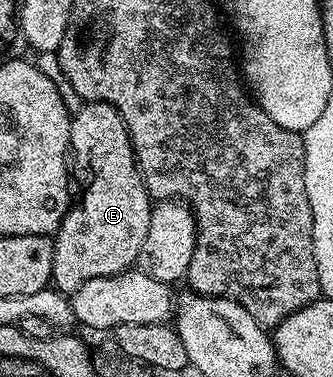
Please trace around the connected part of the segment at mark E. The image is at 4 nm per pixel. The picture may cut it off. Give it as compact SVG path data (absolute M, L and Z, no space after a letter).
M92 100L82 107L71 118L69 149L69 172L77 185L77 199L67 209L65 218L59 223L58 232L53 236L51 278L54 287L64 294L76 292L93 278L117 276L130 269L141 250L141 242L145 242L145 234L149 234L149 218L153 207L121 114L106 100Z

